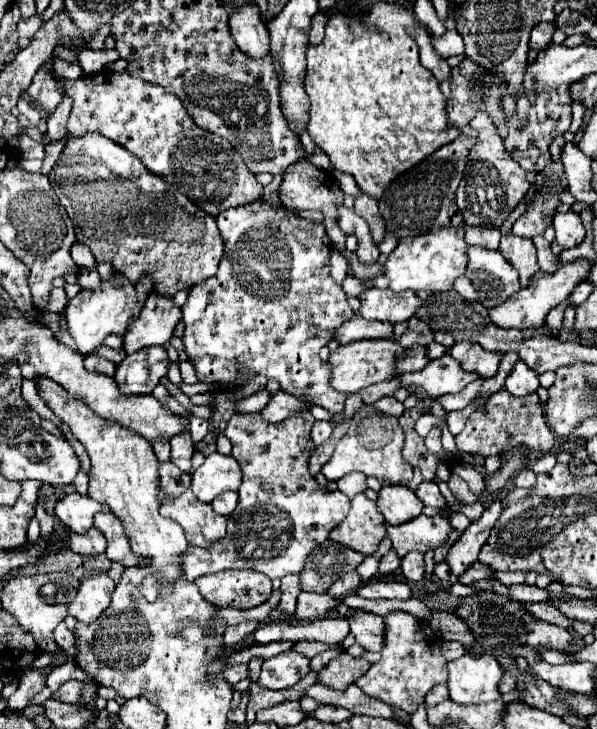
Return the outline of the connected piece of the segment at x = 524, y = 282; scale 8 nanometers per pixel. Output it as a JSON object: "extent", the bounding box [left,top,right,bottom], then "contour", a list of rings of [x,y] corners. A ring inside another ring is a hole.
{"extent":[501,234,539,286],"contour":[[[515,234],[503,236],[501,240],[501,254],[519,270],[521,286],[529,286],[531,278],[539,272],[535,244],[529,238],[519,238]]]}

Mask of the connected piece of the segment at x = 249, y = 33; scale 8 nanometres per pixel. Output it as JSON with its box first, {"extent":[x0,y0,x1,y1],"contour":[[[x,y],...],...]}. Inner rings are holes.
{"extent":[229,4,269,58],"contour":[[[243,4],[229,16],[229,32],[239,50],[251,58],[269,54],[269,32],[257,4]]]}

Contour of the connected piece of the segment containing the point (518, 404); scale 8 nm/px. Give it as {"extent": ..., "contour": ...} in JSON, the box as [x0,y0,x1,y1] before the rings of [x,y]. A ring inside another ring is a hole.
{"extent":[457,390,555,456],"contour":[[[503,390],[501,394],[493,394],[493,398],[489,398],[481,408],[477,408],[469,416],[463,432],[457,436],[457,448],[461,452],[479,454],[479,456],[503,454],[515,448],[549,452],[553,444],[555,444],[555,436],[545,422],[543,408],[539,404],[537,394],[529,394],[525,398],[513,398],[507,390]]]}

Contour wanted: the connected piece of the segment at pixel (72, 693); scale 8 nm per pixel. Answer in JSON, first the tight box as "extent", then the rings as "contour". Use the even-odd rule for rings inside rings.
{"extent":[51,680,83,704],"contour":[[[69,680],[59,690],[55,690],[51,698],[61,700],[61,702],[69,702],[69,704],[77,704],[77,702],[81,702],[81,692],[83,692],[83,682]]]}

